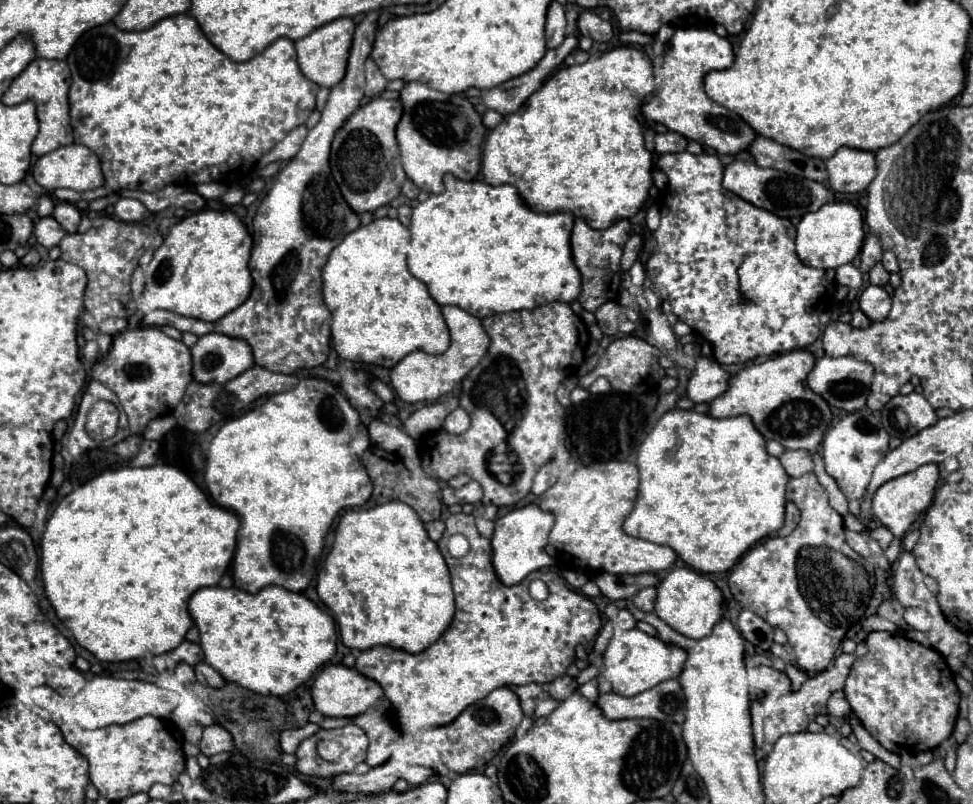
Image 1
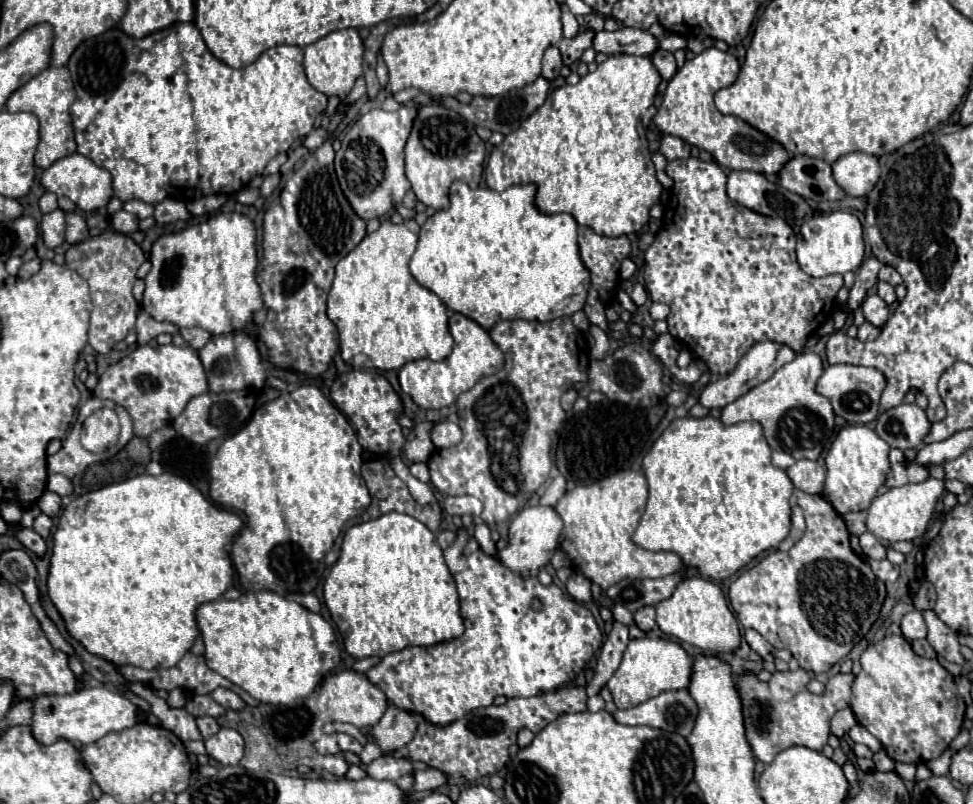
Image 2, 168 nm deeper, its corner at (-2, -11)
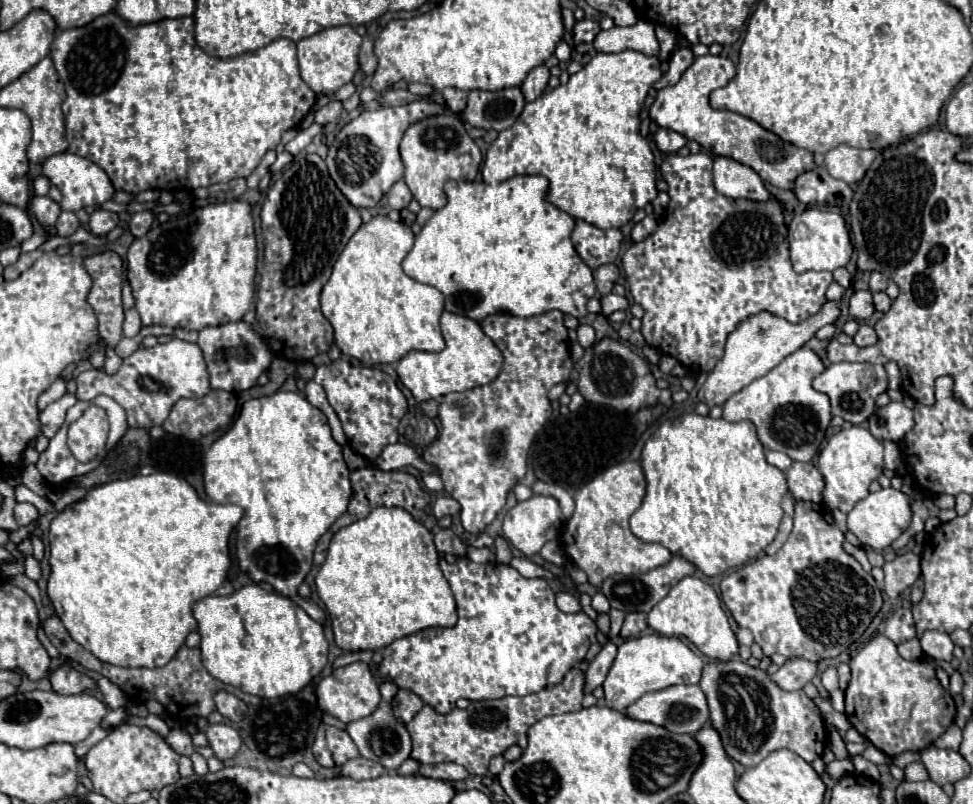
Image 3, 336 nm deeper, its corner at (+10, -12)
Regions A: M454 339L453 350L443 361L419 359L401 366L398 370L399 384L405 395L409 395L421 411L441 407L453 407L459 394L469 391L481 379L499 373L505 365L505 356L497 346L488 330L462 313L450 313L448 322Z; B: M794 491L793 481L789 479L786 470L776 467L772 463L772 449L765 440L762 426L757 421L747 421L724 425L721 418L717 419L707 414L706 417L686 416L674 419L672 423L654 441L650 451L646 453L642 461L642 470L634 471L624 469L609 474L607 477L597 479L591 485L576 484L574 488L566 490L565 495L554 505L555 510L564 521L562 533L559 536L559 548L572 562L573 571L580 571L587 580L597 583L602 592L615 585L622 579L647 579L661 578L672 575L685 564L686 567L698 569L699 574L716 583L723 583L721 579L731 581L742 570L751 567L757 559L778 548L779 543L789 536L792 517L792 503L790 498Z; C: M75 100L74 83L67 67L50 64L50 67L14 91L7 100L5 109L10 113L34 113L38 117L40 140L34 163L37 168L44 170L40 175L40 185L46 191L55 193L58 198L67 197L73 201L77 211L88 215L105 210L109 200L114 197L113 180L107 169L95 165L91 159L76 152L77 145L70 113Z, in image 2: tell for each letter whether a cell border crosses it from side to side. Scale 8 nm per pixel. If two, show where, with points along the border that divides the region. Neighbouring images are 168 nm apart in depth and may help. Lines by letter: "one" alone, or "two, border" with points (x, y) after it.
A: one
B: two, border (642, 469), (647, 484), (647, 500), (632, 540), (649, 550), (672, 550), (684, 563)
C: two, border (76, 152), (62, 156), (44, 170)

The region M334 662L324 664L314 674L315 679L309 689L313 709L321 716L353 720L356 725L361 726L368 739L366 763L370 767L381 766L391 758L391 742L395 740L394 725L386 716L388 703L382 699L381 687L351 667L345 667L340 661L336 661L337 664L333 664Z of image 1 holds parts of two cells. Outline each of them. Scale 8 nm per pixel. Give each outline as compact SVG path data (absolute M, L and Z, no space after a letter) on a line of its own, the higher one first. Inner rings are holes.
M336 661L337 664L333 664L334 662L324 664L314 674L315 679L313 679L313 685L309 689L313 709L321 716L354 720L355 717L360 716L380 702L382 699L381 687L377 682L358 674L351 667L345 667L340 661Z
M380 699L377 705L354 718L355 724L365 730L368 739L366 763L370 767L381 766L392 756L391 742L395 740L394 725L386 716L388 703Z

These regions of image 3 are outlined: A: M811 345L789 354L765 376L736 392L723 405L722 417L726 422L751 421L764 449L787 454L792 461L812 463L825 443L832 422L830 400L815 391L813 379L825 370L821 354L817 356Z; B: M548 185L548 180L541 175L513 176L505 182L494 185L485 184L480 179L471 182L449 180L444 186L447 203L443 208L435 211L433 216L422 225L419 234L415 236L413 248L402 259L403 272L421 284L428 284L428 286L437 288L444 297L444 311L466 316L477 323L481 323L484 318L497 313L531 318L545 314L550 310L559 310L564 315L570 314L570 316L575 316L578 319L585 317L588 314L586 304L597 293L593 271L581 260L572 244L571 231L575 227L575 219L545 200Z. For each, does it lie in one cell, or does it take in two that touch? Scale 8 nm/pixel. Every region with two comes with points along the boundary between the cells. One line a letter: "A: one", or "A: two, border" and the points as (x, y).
A: one
B: one

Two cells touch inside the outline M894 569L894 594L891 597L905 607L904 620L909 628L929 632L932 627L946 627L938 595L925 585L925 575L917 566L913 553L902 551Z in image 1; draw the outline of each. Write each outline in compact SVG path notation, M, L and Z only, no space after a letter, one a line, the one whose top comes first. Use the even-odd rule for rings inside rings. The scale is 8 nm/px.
M902 551L894 563L894 594L891 595L905 609L918 607L927 610L933 619L933 628L946 627L938 595L925 585L925 575L917 566L912 552Z
M907 608L904 615L904 620L909 628L919 630L919 632L929 632L933 627L933 619L931 614L923 608Z

